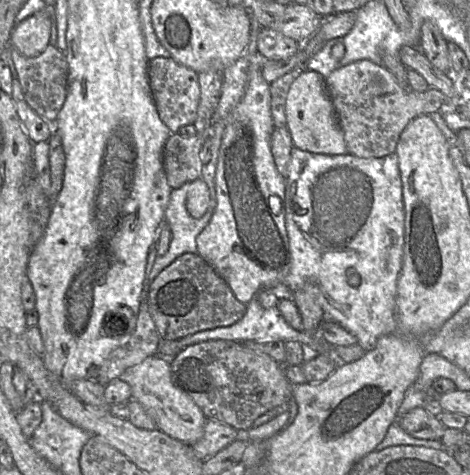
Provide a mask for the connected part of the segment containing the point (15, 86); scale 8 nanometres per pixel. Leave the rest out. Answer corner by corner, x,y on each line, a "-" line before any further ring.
12,77
12,94
10,97
31,142
48,141
52,133
52,124
38,115
26,102
19,78

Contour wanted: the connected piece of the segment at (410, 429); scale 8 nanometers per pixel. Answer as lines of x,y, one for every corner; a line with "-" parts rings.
422,407
411,409
397,421
407,434
425,440
440,440
446,429
437,417

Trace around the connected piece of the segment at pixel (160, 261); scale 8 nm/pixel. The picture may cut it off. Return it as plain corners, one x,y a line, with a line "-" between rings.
186,182
182,186
172,189
170,199
165,212
165,220
171,230
171,241
168,251
163,256
157,256
148,281
154,280
159,273
168,267
175,259
185,253
197,253
197,236
204,230
209,223
215,207
216,207
216,195
210,195
210,204
203,217
193,218
186,208
186,195
191,182

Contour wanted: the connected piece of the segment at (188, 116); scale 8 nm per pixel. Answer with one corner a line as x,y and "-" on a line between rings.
156,57
148,62
148,78
160,119
172,133
185,125
194,124
200,99
198,73
171,57

